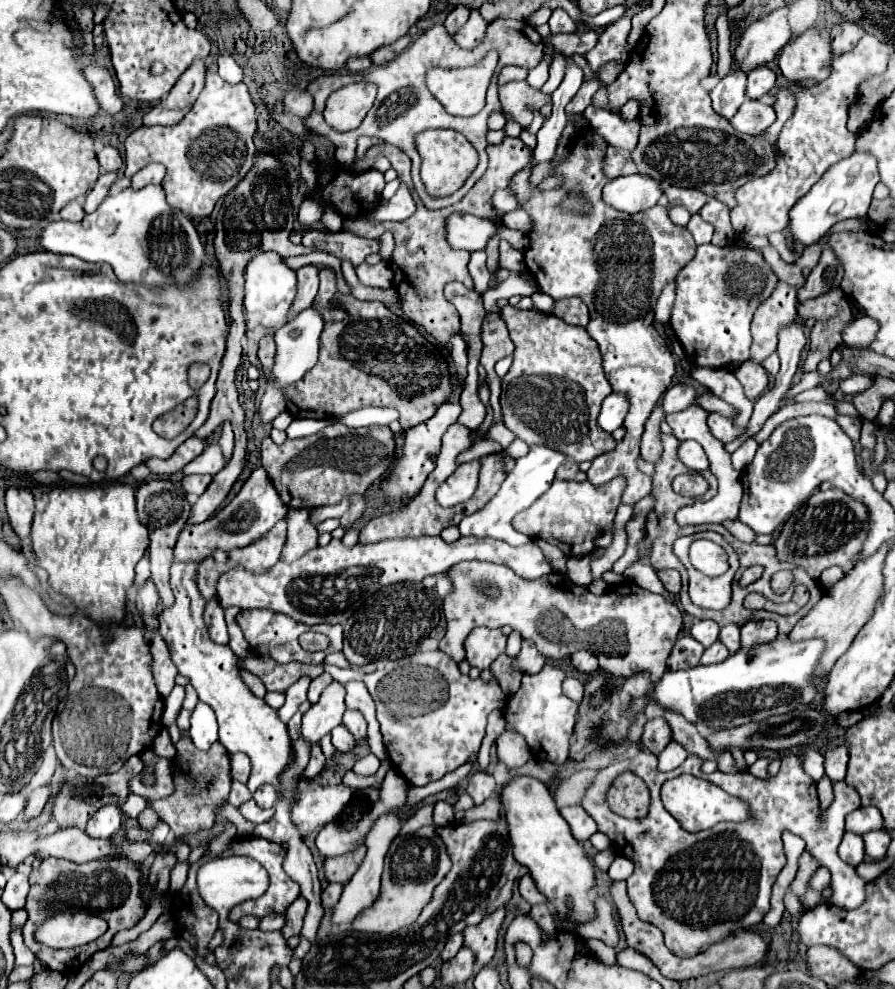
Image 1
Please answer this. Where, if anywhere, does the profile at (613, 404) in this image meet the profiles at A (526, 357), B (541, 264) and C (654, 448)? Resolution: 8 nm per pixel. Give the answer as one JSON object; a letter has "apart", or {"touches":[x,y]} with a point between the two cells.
{"A":{"touches":[598,416]},"B":{"touches":[628,404]},"C":"apart"}

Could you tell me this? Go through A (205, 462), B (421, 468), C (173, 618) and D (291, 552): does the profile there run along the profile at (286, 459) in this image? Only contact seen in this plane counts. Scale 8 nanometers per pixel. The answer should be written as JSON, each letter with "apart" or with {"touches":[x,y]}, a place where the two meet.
{"A":"apart","B":{"touches":[389,472]},"C":{"touches":[274,486]},"D":{"touches":[298,509]}}

